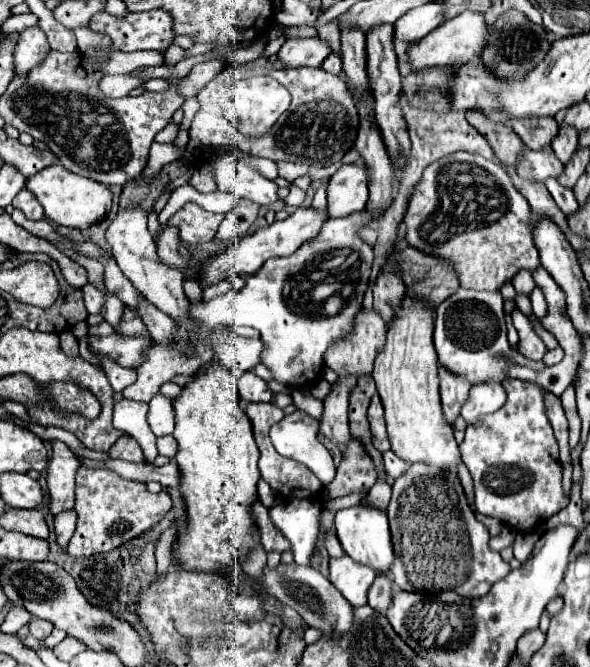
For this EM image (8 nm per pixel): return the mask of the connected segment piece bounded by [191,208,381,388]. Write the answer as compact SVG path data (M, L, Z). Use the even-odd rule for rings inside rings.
M367 208L345 218L329 218L319 236L303 244L295 254L271 258L259 272L245 276L241 290L229 290L209 302L191 304L191 318L199 320L203 328L221 324L255 328L265 344L261 364L271 370L273 380L293 388L307 386L321 376L325 350L351 334L353 316L361 310L373 266L373 246L359 236L359 228L371 226L377 218L381 214Z

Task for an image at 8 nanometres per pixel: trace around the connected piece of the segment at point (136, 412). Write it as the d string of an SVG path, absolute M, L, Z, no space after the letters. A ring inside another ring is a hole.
M121 398L119 402L115 402L115 408L113 408L113 426L133 436L139 442L145 460L153 462L157 456L157 446L155 446L155 434L151 432L145 420L145 414L147 414L145 402Z

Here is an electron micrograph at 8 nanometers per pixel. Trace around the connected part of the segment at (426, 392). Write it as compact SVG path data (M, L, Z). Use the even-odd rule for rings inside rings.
M405 296L403 308L387 330L385 348L375 360L373 380L385 408L391 450L409 464L421 462L441 472L457 472L461 454L453 438L453 428L445 422L441 412L437 354L433 348L433 314L427 304Z

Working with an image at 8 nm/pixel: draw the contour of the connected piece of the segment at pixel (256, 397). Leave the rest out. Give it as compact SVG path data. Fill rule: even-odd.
M245 372L237 380L237 392L241 398L241 406L249 402L271 402L273 398L273 392L267 388L267 382L255 376L253 372Z

